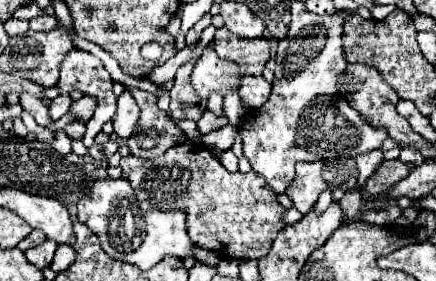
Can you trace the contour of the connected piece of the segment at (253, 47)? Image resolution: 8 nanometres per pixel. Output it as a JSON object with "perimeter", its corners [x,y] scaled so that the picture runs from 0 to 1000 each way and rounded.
{"perimeter":[[[518,96],[500,103],[491,125],[491,181],[500,203],[550,224],[555,267],[601,267],[606,231],[619,210],[619,167],[610,132],[550,139]]]}

